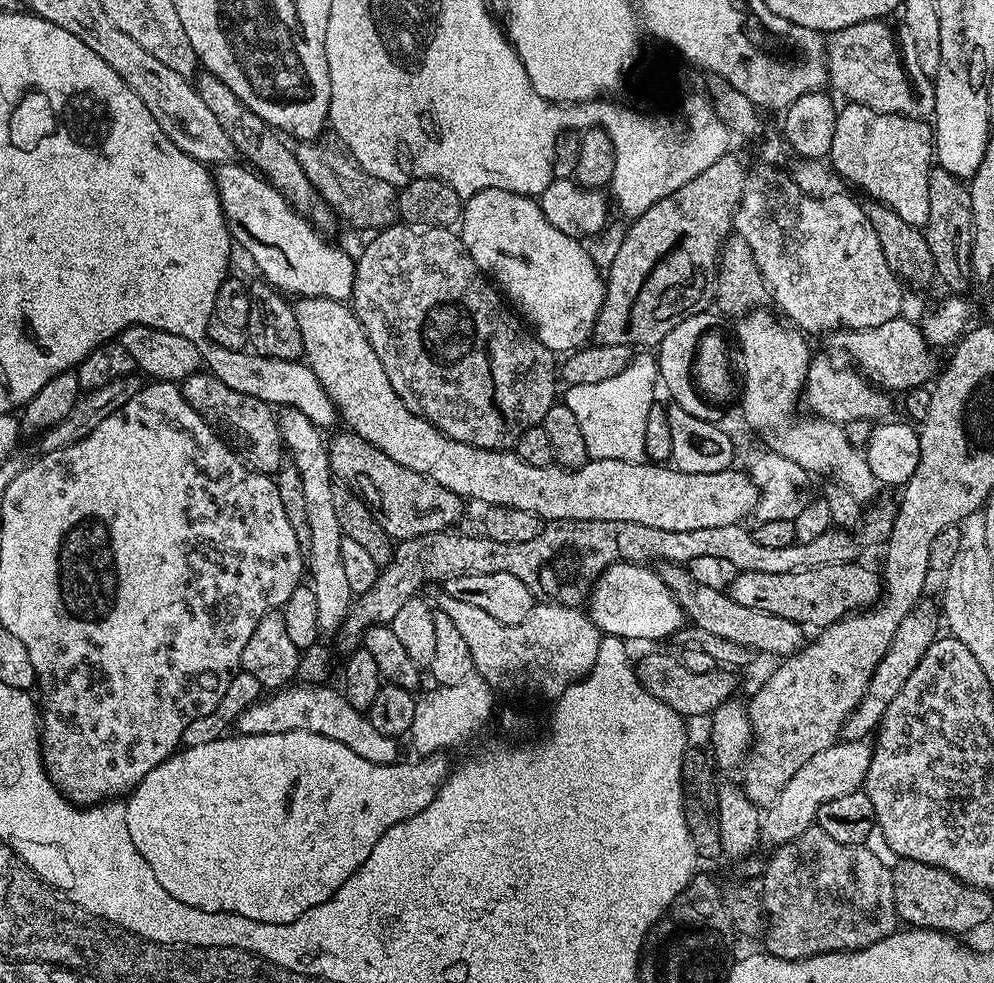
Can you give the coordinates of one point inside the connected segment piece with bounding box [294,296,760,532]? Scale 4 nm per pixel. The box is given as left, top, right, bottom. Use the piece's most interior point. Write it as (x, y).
(655, 494)

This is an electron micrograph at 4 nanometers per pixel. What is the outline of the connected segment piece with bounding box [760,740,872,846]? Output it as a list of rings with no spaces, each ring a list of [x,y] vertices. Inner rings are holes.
[[[847,740],[831,744],[822,754],[814,754],[786,786],[773,804],[763,809],[760,817],[760,839],[766,845],[779,846],[787,844],[795,836],[813,827],[818,810],[830,798],[842,798],[842,794],[859,792],[863,789],[864,779],[870,766],[872,748],[864,740]]]

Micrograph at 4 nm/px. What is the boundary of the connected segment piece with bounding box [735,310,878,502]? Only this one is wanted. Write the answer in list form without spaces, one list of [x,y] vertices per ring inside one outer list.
[[[753,310],[746,316],[741,316],[735,321],[736,340],[740,343],[740,352],[744,355],[744,364],[748,373],[742,376],[742,404],[744,400],[744,420],[765,440],[767,447],[773,452],[782,454],[782,458],[790,458],[790,462],[798,462],[802,470],[809,474],[826,472],[833,476],[835,483],[845,488],[855,500],[867,502],[875,501],[878,482],[874,478],[874,470],[870,470],[867,455],[857,445],[852,444],[843,427],[833,420],[822,420],[819,416],[809,415],[808,420],[796,420],[796,403],[802,400],[804,383],[808,377],[808,361],[810,351],[805,333],[789,326],[783,319],[775,320],[772,316],[763,316],[763,311]]]

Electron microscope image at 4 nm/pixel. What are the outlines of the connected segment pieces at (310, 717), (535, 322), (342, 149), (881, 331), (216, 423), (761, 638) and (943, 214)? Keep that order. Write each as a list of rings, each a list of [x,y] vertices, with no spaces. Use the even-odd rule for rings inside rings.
[[[304,682],[297,686],[285,686],[251,704],[242,714],[238,714],[234,728],[241,736],[258,734],[286,734],[287,732],[309,732],[322,734],[322,738],[334,738],[349,750],[354,750],[366,762],[395,764],[401,759],[397,737],[378,734],[374,722],[368,720],[361,709],[346,702],[339,687],[324,688],[320,682]]]
[[[487,188],[467,197],[462,204],[458,235],[470,258],[506,297],[507,303],[526,321],[527,327],[551,352],[567,354],[585,347],[593,339],[596,319],[604,301],[605,277],[577,237],[550,226],[546,214],[533,197],[501,188]]]
[[[321,134],[314,140],[301,140],[294,148],[298,158],[298,166],[302,166],[302,174],[310,178],[310,182],[316,188],[316,193],[328,203],[333,213],[344,218],[348,224],[356,228],[372,228],[379,230],[388,228],[397,223],[400,211],[398,210],[398,188],[390,182],[382,182],[382,178],[374,178],[348,152],[348,147],[342,143],[335,134]]]
[[[898,315],[890,322],[882,322],[882,326],[844,330],[838,336],[841,346],[845,348],[843,351],[856,359],[855,367],[871,383],[893,393],[900,392],[899,394],[907,393],[909,388],[927,385],[938,372],[937,353],[926,342],[919,323],[915,319],[904,319],[903,315]]]
[[[201,370],[187,376],[179,385],[182,398],[194,406],[194,410],[211,428],[216,430],[221,440],[255,472],[275,474],[280,471],[286,460],[284,439],[280,436],[280,422],[273,405],[262,402],[258,398],[250,398],[250,394],[238,394],[238,390],[230,390],[226,382],[222,382],[211,372]]]
[[[664,562],[659,565],[658,571],[662,582],[666,582],[678,606],[684,611],[689,625],[701,627],[717,637],[738,642],[757,654],[765,652],[768,656],[776,656],[775,658],[790,657],[805,646],[805,629],[799,624],[790,622],[790,618],[778,618],[778,614],[766,614],[766,610],[750,610],[750,606],[734,602],[734,598],[727,591],[702,586],[697,580],[690,578],[685,565]]]
[[[939,166],[932,168],[931,173],[928,175],[927,185],[930,197],[930,218],[927,219],[924,225],[924,233],[927,238],[927,245],[930,247],[930,254],[934,257],[936,275],[940,282],[943,281],[949,286],[949,291],[956,294],[965,293],[968,280],[970,284],[972,276],[970,250],[973,244],[973,207],[970,205],[968,187],[963,181]]]

